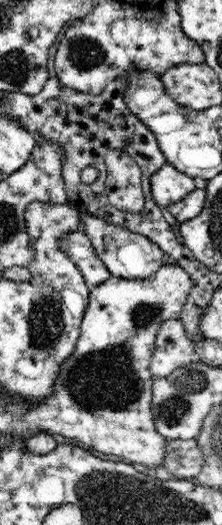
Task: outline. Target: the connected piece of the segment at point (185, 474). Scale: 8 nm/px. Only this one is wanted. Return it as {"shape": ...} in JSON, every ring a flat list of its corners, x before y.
{"shape":[[168,440,162,466,178,480,195,480,204,467,204,454,196,440]]}

